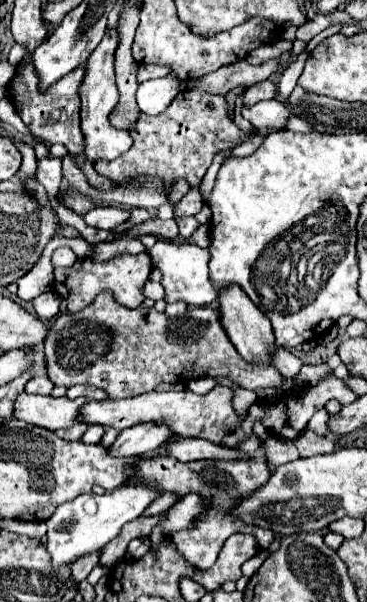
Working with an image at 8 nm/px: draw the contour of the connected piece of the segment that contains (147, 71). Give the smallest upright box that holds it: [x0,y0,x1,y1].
[137,65,169,81]

